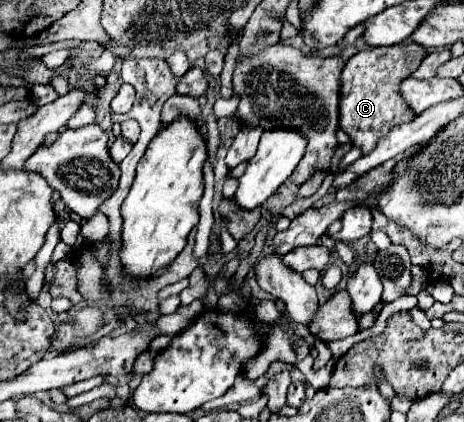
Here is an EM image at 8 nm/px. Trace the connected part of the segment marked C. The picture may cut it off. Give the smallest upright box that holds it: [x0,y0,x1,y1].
[340,41,428,153]

